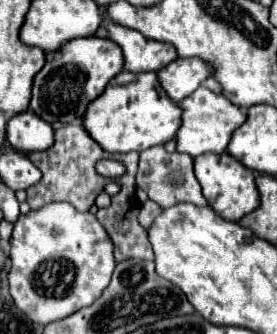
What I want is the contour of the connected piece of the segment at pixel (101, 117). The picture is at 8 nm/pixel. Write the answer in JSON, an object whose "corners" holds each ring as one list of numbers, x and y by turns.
{"corners":[[118,73,106,91,88,105,84,127,92,139,110,153,130,153,168,143,182,125,182,109,166,97,156,73]]}

